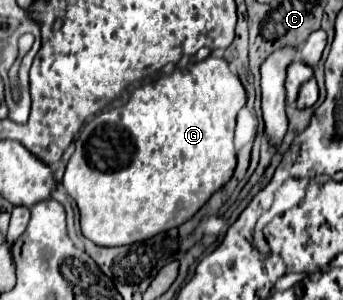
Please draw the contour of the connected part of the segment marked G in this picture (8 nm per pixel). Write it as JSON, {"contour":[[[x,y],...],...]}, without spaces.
{"contour":[[[208,56],[206,60],[194,64],[188,62],[184,66],[176,66],[172,70],[172,74],[168,76],[160,76],[158,80],[140,86],[138,90],[134,90],[128,98],[128,102],[120,108],[112,108],[112,110],[104,110],[98,116],[94,116],[90,122],[84,124],[84,128],[80,130],[74,146],[74,154],[66,164],[66,172],[64,172],[64,190],[76,200],[78,210],[80,210],[80,228],[82,234],[92,240],[98,246],[126,246],[126,244],[134,244],[140,240],[148,240],[164,230],[176,228],[180,224],[184,224],[186,220],[190,220],[206,202],[208,198],[220,190],[234,174],[236,168],[236,152],[234,152],[234,126],[236,126],[236,114],[240,112],[240,108],[246,104],[246,90],[240,82],[238,76],[234,76],[228,68],[228,62],[224,58],[216,58],[216,56]]]}

